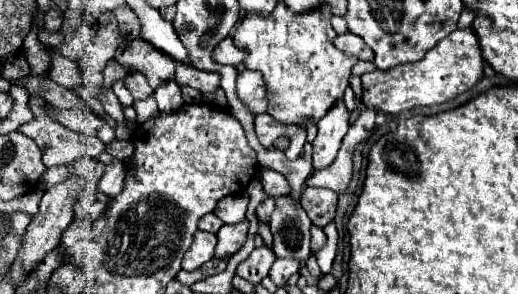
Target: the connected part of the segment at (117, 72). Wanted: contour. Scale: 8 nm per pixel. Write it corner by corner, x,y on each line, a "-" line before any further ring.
108,62
106,68
104,68
104,74
106,74
106,76
104,76
104,88
110,88
116,78
122,78
122,76
126,74
126,70
124,70
118,62
114,62
114,64

